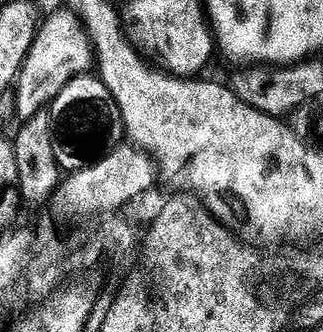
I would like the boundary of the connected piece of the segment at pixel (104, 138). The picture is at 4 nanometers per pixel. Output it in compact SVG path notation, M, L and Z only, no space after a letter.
M94 74L79 75L52 101L49 108L50 123L53 125L53 157L57 157L60 172L74 173L87 170L113 153L115 147L124 142L123 109L115 103L115 98L103 84L103 80Z

